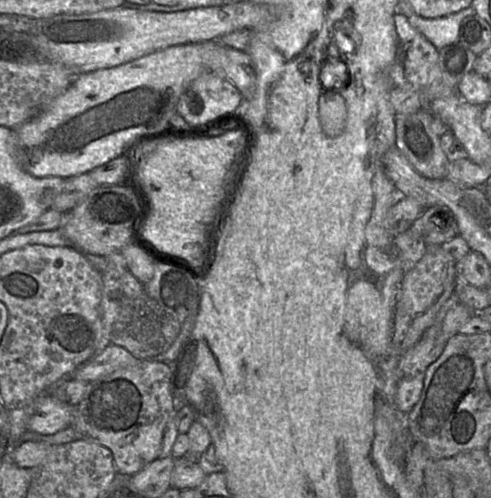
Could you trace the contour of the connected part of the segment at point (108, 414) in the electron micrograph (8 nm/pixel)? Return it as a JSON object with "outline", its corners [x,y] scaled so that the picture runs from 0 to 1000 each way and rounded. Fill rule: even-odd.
{"outline":[[[283,721],[271,733],[263,733],[232,747],[179,767],[175,789],[167,803],[155,813],[151,833],[145,843],[145,857],[171,882],[191,886],[208,896],[218,898],[230,916],[230,926],[238,952],[255,952],[269,956],[271,952],[291,944],[299,934],[324,920],[330,900],[332,867],[344,841],[356,831],[356,799],[352,795],[352,733],[348,729],[326,727],[312,721]]]}

